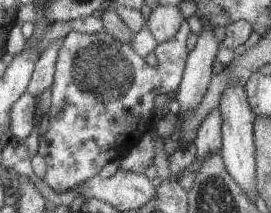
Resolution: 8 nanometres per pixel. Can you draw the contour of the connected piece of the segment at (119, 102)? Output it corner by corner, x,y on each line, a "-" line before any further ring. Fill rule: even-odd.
184,20
171,39
158,43
153,49
156,57
153,67
134,52
128,43
120,42
106,32
80,33
71,30
63,36
54,65
51,103
47,111
48,128
36,150
46,164
43,181
54,192
60,194
92,178
107,162
132,148
142,133
151,128
152,101
158,94
176,90
180,84
189,51
186,46
189,34

